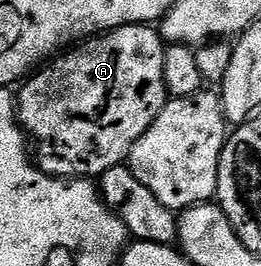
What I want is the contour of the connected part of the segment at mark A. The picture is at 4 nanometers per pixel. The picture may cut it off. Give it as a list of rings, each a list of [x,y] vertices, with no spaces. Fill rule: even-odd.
[[[133,23],[91,37],[33,72],[21,84],[22,92],[17,92],[16,102],[22,130],[33,142],[34,139],[38,142],[32,147],[38,168],[46,175],[73,179],[100,177],[108,169],[123,166],[129,160],[132,145],[144,137],[168,102],[164,85],[165,52],[164,40],[153,26]]]

